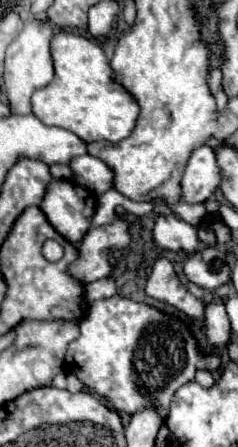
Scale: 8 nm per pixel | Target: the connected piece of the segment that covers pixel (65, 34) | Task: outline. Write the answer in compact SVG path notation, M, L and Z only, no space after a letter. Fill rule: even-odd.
M62 29L52 39L52 57L56 75L48 87L38 89L32 95L34 115L46 125L76 133L86 143L102 139L118 143L126 139L136 125L140 107L136 99L116 81L116 73L112 71L101 44L95 39L86 39ZM88 73L102 73L102 77Z

